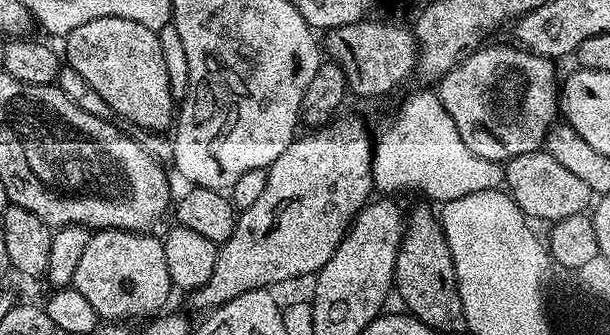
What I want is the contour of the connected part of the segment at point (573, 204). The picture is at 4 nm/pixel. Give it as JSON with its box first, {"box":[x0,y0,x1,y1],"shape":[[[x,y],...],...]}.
{"box":[503,151,594,222],"shape":[[[546,151],[513,156],[503,165],[503,170],[503,183],[506,185],[507,194],[521,208],[524,215],[533,221],[555,222],[571,216],[583,216],[593,203],[594,193],[590,186],[586,186],[586,182],[582,182],[571,170],[566,170],[562,162],[550,158]]]}

